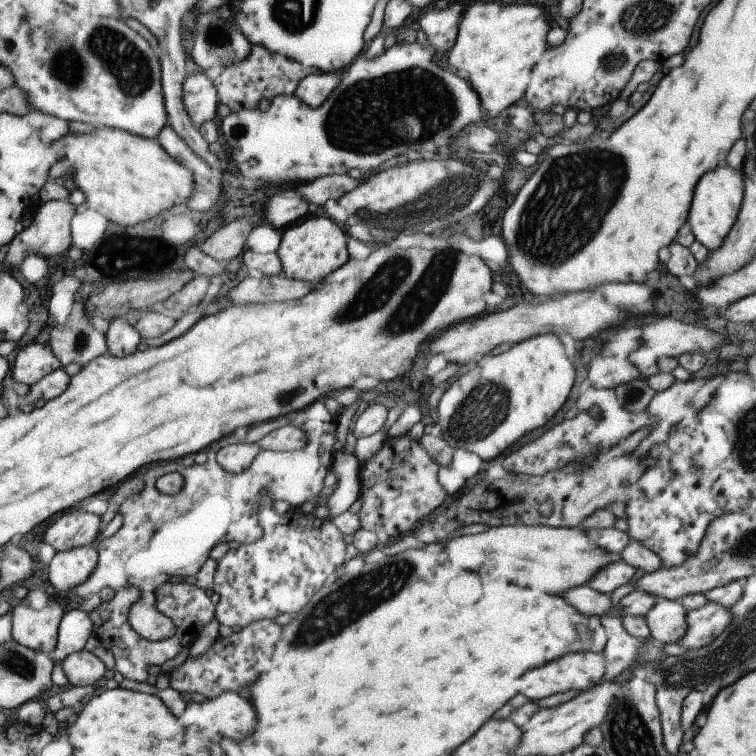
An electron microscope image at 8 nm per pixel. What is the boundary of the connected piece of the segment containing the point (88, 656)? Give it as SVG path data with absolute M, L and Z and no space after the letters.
M86 649L69 654L61 663L71 687L90 686L108 671L104 662Z

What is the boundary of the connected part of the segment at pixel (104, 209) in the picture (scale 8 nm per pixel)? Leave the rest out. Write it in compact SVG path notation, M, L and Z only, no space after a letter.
M97 127L88 134L78 134L78 156L70 152L51 165L49 171L50 181L74 178L86 196L88 208L122 226L150 220L164 210L177 211L197 189L193 173L174 160L158 141L112 127Z

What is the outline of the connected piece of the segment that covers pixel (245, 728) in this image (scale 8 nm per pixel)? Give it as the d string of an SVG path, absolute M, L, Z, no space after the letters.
M225 692L214 700L190 702L180 722L186 727L198 726L203 732L210 728L211 733L230 740L242 740L244 732L248 736L256 726L256 712L250 702L237 692Z

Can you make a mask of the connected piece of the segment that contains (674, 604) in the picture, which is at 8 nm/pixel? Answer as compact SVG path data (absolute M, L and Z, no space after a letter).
M657 599L645 618L650 637L664 645L678 642L686 632L686 610L680 599Z

